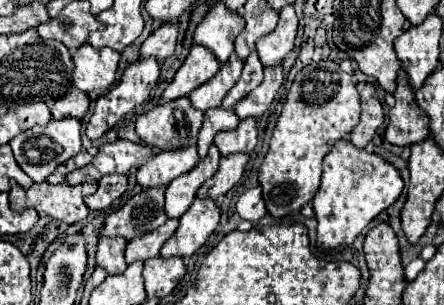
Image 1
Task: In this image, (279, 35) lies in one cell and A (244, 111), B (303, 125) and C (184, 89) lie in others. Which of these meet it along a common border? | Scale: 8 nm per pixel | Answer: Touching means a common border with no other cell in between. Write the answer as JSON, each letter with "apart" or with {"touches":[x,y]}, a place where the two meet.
{"A":{"touches":[272,67]},"B":"apart","C":"apart"}

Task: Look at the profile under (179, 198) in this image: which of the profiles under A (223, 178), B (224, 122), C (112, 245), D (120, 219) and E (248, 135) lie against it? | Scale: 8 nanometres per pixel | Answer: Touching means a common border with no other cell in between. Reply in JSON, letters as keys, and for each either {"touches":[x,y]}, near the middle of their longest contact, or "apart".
{"A":{"touches":[210,178]},"B":{"touches":[207,153]},"C":"apart","D":{"touches":[163,205]},"E":{"touches":[217,149]}}

